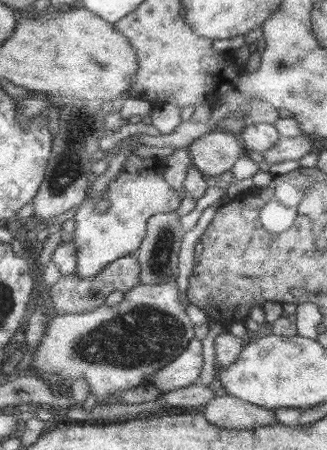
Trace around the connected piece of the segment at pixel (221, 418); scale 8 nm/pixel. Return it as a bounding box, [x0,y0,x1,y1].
[204,392,276,429]

